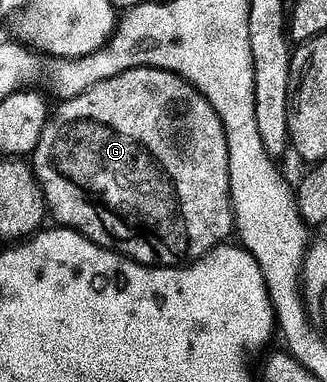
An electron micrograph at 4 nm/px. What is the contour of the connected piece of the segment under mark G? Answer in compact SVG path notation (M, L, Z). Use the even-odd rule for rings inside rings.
M135 68L126 70L109 80L98 82L94 87L85 90L80 97L65 100L59 107L61 107L60 113L57 116L55 113L51 117L50 126L52 127L51 152L56 152L56 156L60 156L60 168L64 168L64 172L68 172L72 180L80 180L80 184L88 184L88 188L96 188L100 196L108 196L108 204L112 204L112 208L120 208L124 216L132 216L132 220L126 218L122 220L116 216L112 216L111 220L116 222L116 227L125 236L130 235L132 230L150 236L150 240L146 242L152 246L152 250L156 250L154 268L160 268L160 258L158 258L160 248L166 248L170 256L174 256L172 268L193 263L198 256L195 247L178 246L178 242L186 242L186 228L190 230L190 220L184 226L174 226L174 228L184 228L180 230L180 234L164 236L156 220L148 222L144 218L144 188L148 188L148 176L156 176L156 172L164 172L164 168L168 168L182 180L180 188L226 188L226 204L232 204L228 135L224 123L220 121L220 115L214 110L214 106L210 106L208 99L178 74L157 68ZM186 96L188 96L188 104L192 98L192 136L178 126L176 118L180 114L168 108L174 102L174 98L176 104L180 106L186 100Z

